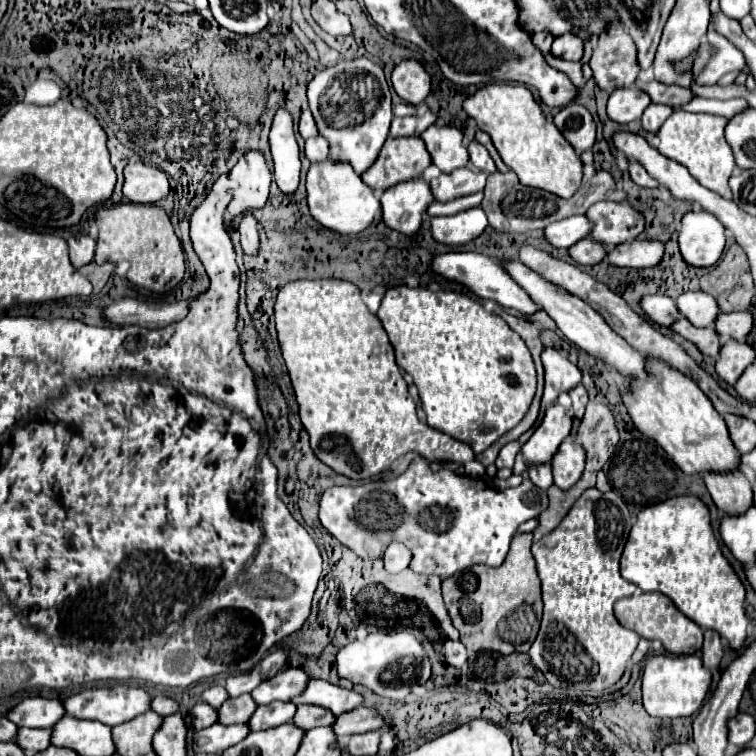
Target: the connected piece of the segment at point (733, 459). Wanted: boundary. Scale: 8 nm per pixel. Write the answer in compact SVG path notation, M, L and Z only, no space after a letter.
M647 360L649 378L633 380L631 394L623 402L635 426L655 440L671 460L689 476L705 472L733 472L739 468L739 454L733 446L723 416L713 408L699 386L681 372L657 360Z

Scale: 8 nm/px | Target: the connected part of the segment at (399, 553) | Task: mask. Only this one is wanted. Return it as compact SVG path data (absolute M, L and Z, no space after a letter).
M389 544L387 550L385 550L385 570L391 572L391 574L397 574L405 568L409 568L409 562L411 562L411 554L409 554L409 548L407 546L401 546L401 544Z

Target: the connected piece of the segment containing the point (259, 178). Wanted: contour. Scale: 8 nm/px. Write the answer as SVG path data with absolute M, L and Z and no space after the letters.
M247 152L229 172L229 180L239 184L237 188L229 188L231 202L225 210L225 228L231 226L233 218L239 218L247 212L263 208L269 196L269 184L273 174L265 164L263 154Z

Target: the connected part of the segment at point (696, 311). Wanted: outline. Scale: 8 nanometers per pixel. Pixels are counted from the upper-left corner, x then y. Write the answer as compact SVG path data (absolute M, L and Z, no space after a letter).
M683 292L677 298L679 312L695 326L711 326L717 318L717 302L705 292Z

